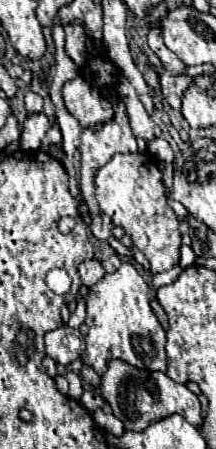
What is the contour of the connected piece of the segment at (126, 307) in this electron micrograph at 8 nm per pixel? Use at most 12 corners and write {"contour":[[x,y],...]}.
{"contour":[[130,261],[86,299],[82,361],[166,371],[166,333]]}

